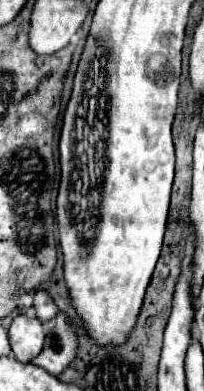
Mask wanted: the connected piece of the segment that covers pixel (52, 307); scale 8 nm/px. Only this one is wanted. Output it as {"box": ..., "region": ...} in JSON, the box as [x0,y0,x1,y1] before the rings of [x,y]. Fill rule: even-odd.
{"box":[34,292,58,322],"region":[[[36,292],[34,294],[34,310],[36,310],[36,318],[40,322],[48,322],[50,318],[56,316],[58,306],[54,304],[54,300],[46,292]]]}

